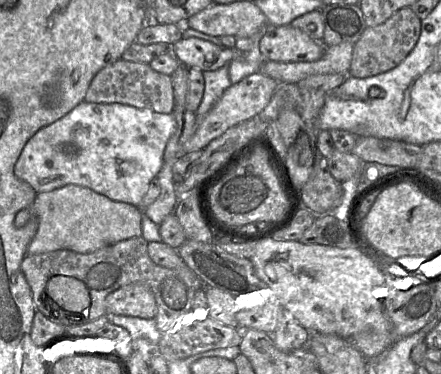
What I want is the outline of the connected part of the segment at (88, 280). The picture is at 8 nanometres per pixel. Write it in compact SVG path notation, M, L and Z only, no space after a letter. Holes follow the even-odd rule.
M132 238L105 246L93 253L79 254L70 250L57 250L37 255L27 255L21 264L22 272L30 286L36 312L41 313L62 328L83 329L100 317L106 316L105 300L114 291L130 284L147 286L154 294L157 314L154 318L157 329L163 334L189 315L195 290L190 288L173 270L160 267L152 262L147 251L148 242ZM55 276L77 279L83 282L90 295L87 316L78 316L77 321L57 318L45 302L48 281Z

